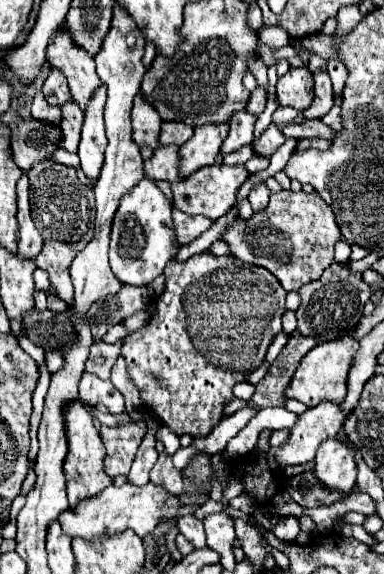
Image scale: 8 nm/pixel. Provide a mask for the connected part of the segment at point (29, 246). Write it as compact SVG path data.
M22 174L18 180L18 222L20 222L20 242L18 256L20 258L36 258L42 250L42 236L30 218L28 206L28 176Z

